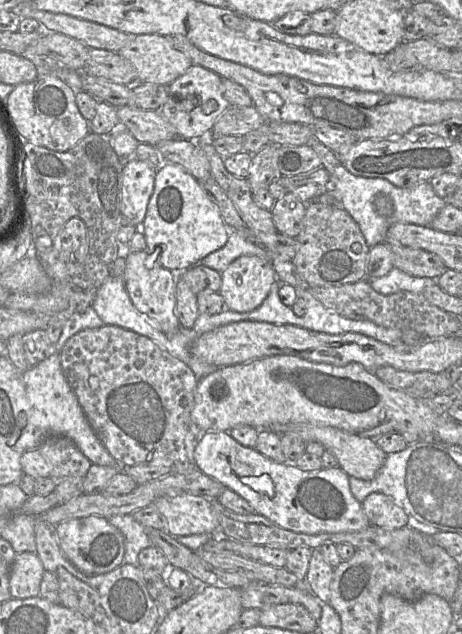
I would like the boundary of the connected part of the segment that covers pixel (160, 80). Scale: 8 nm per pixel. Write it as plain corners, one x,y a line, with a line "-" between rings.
158,34
133,36
118,53
134,66
137,82
168,86
193,66
182,51

